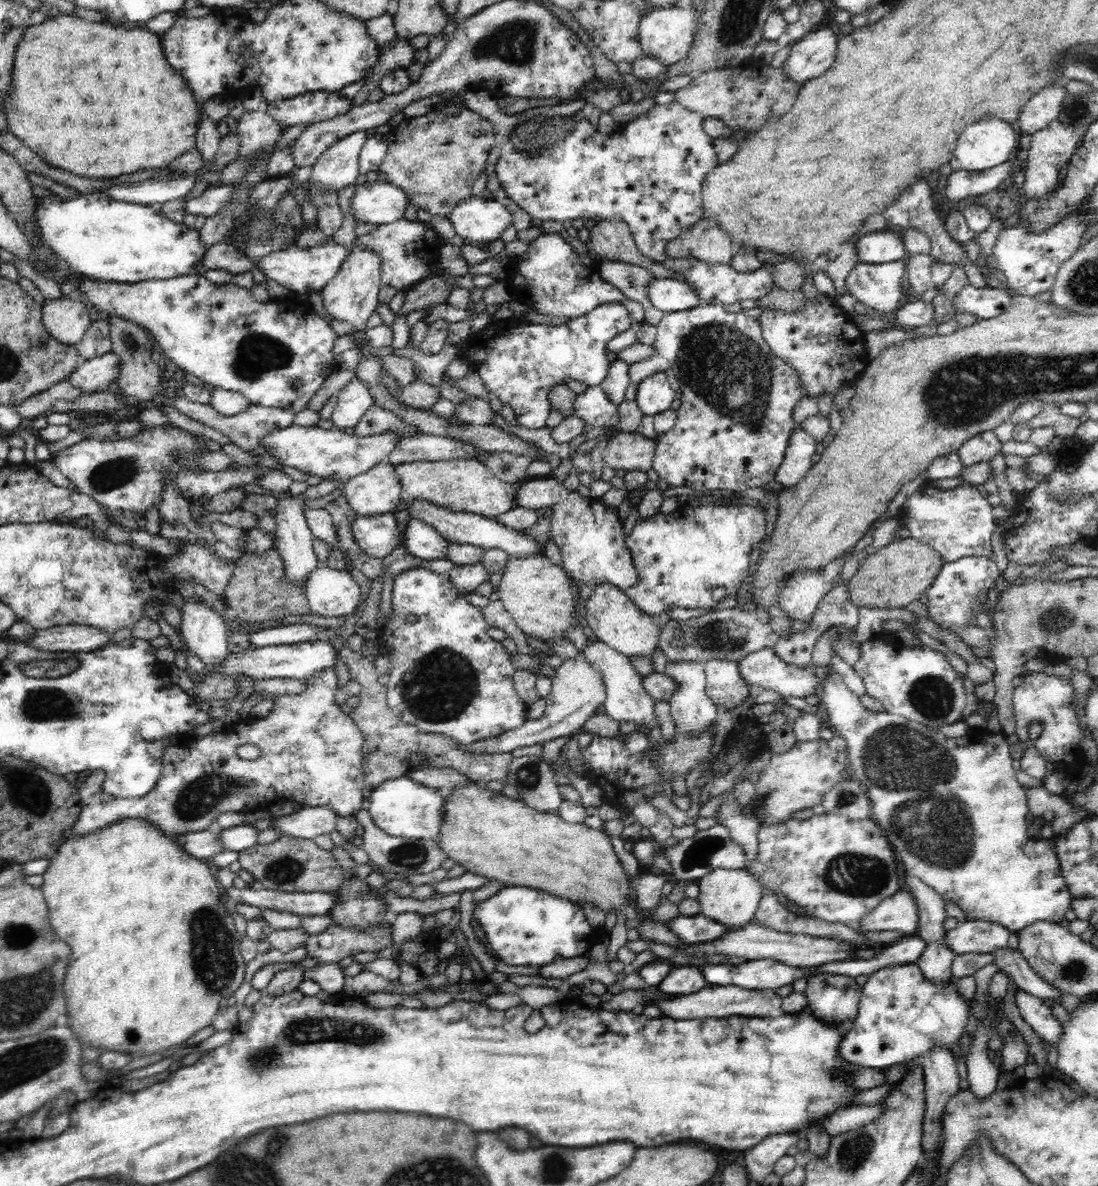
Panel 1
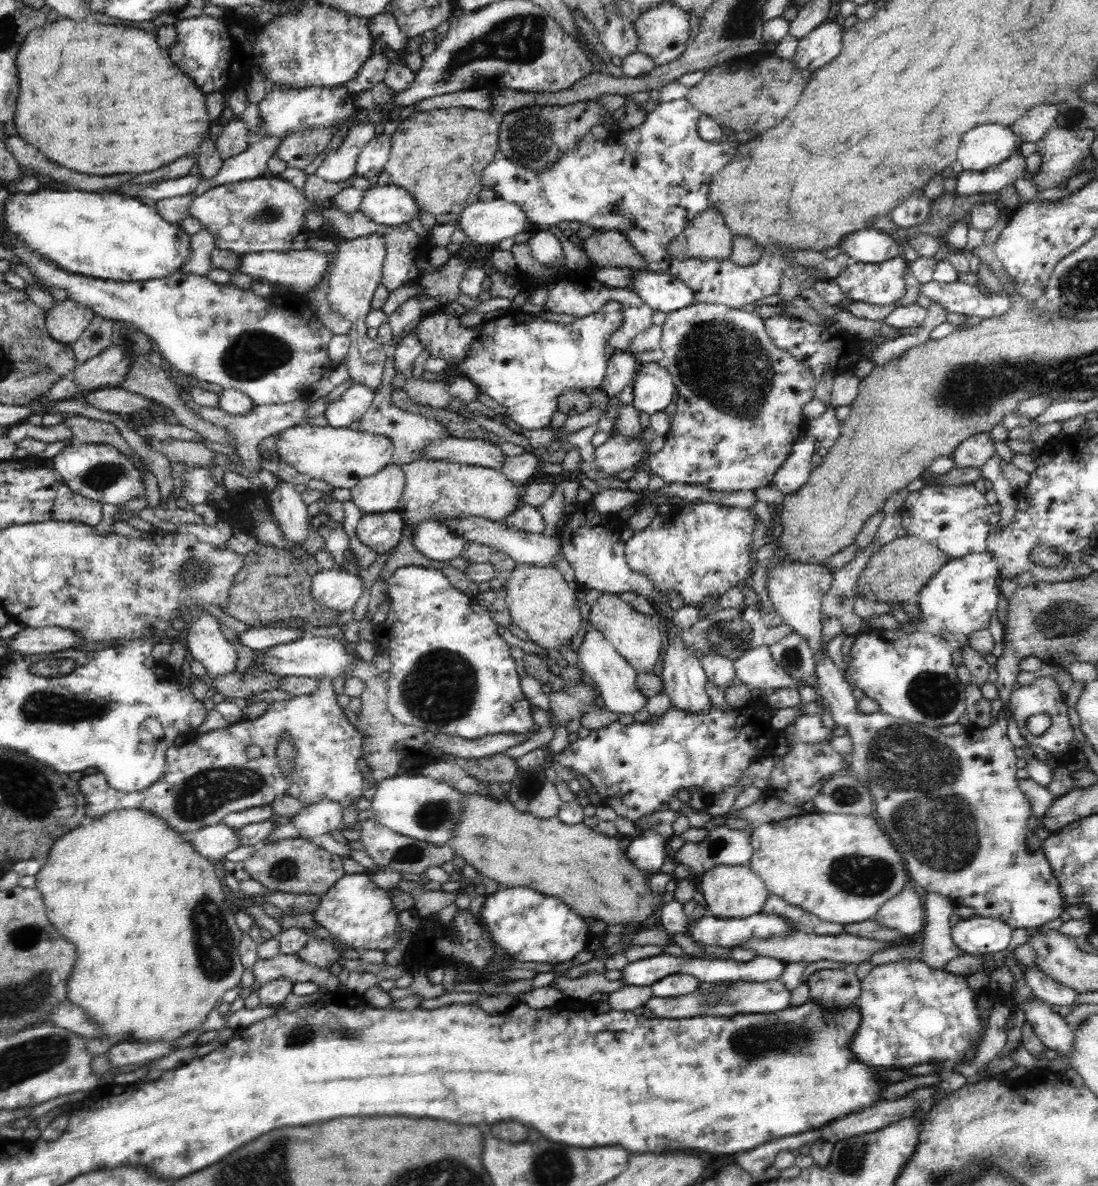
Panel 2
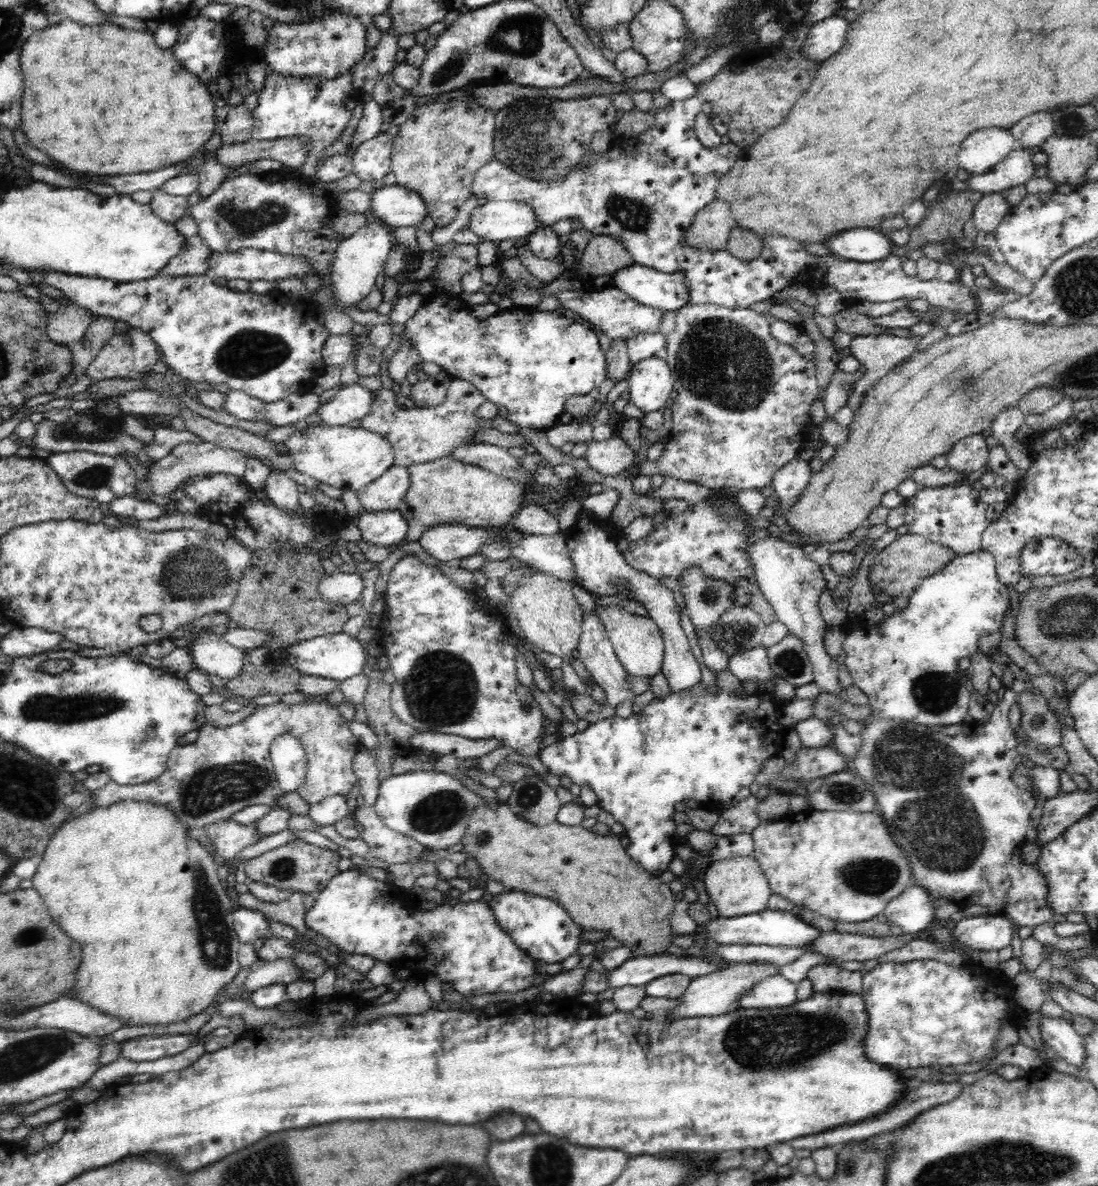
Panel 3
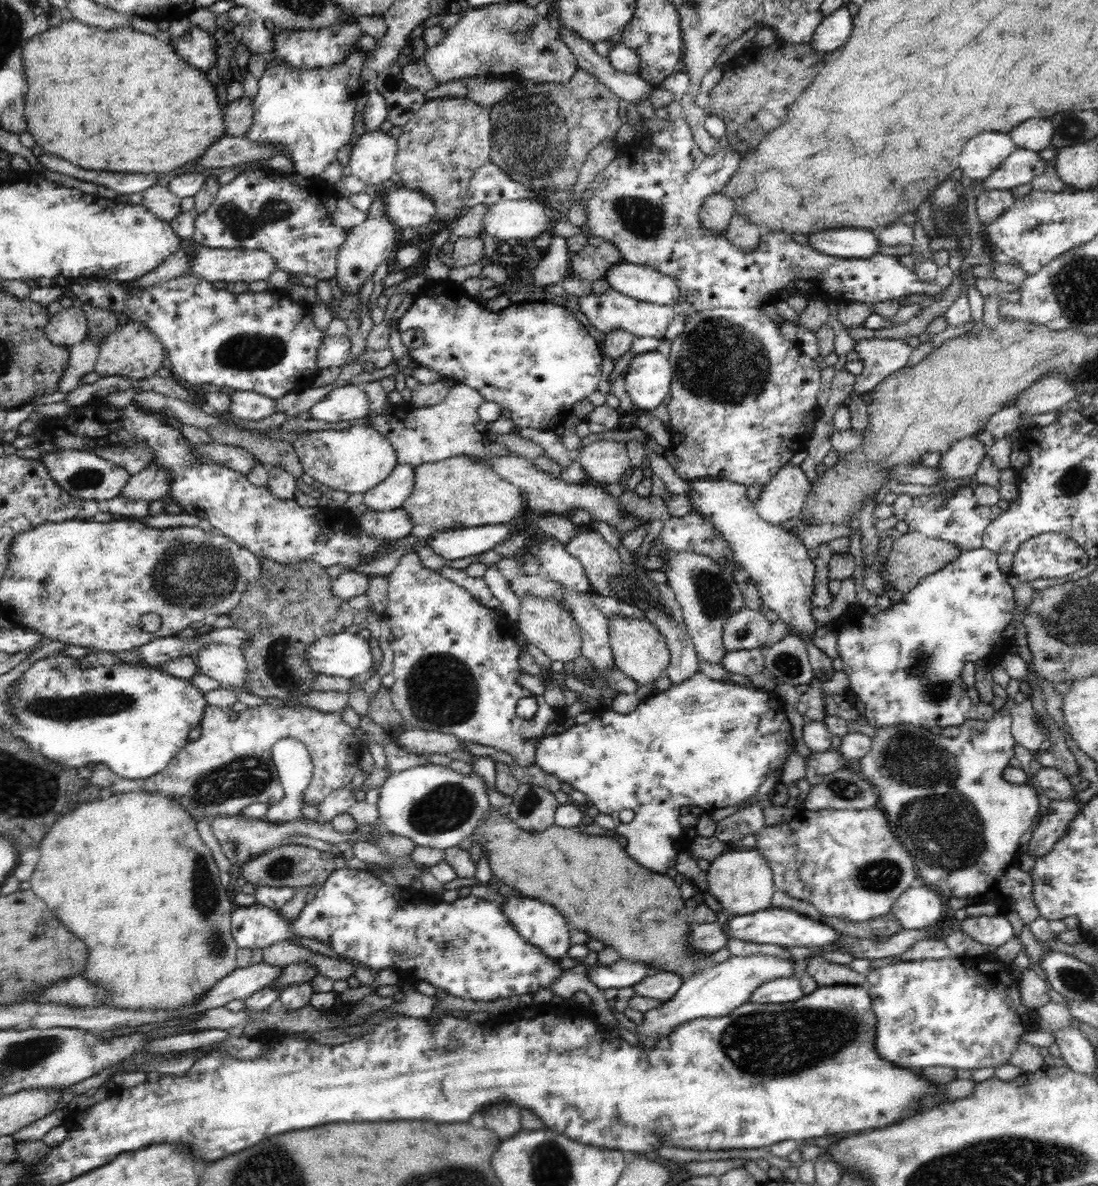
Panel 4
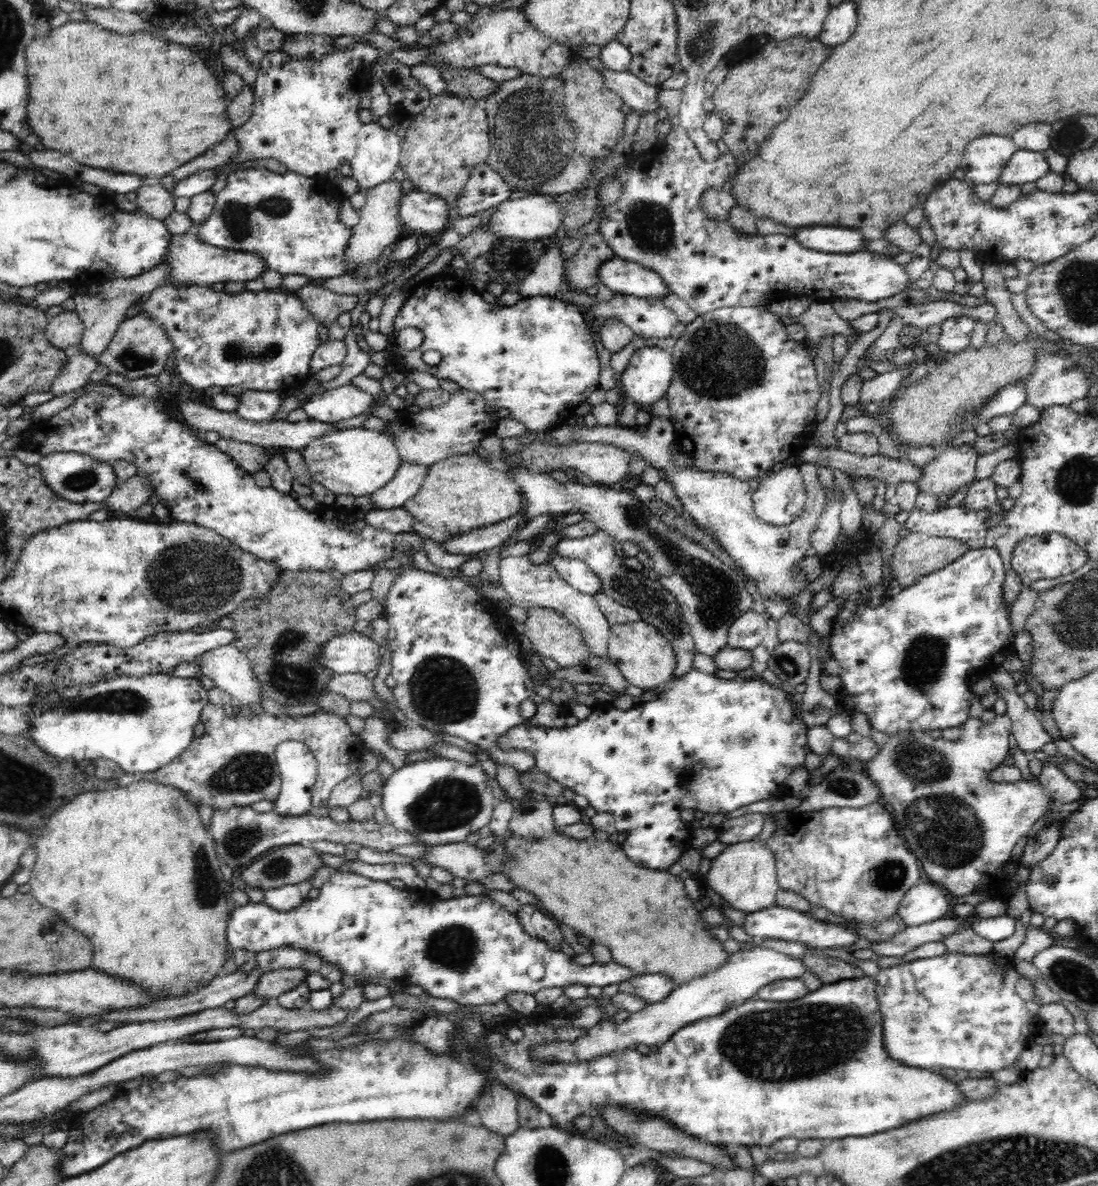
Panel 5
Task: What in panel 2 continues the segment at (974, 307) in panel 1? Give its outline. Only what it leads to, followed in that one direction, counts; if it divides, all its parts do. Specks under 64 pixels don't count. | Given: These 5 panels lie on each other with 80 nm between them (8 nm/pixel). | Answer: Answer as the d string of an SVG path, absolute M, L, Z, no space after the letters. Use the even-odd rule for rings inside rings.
M960 279L953 283L932 281L919 286L919 294L943 306L948 313L980 316L987 319L1004 314L1011 307L1011 299L1006 295L981 293L978 287L963 283Z

